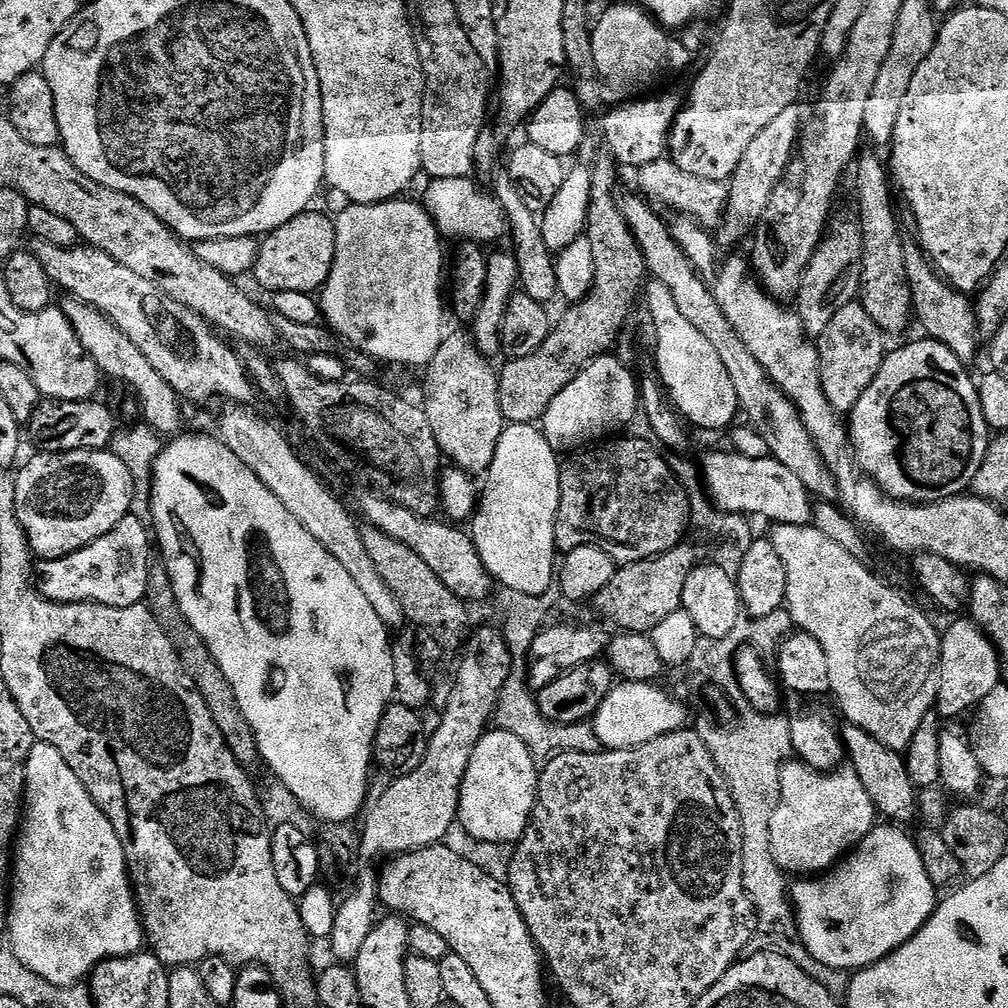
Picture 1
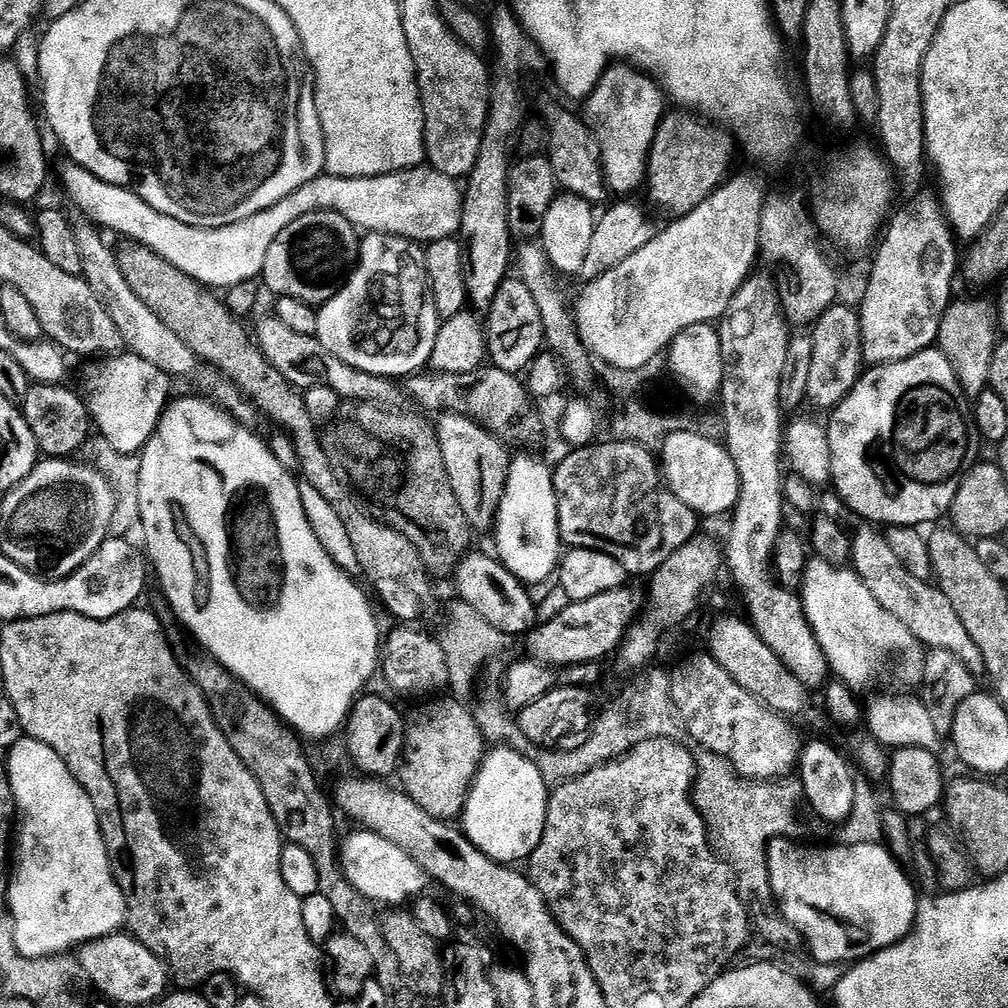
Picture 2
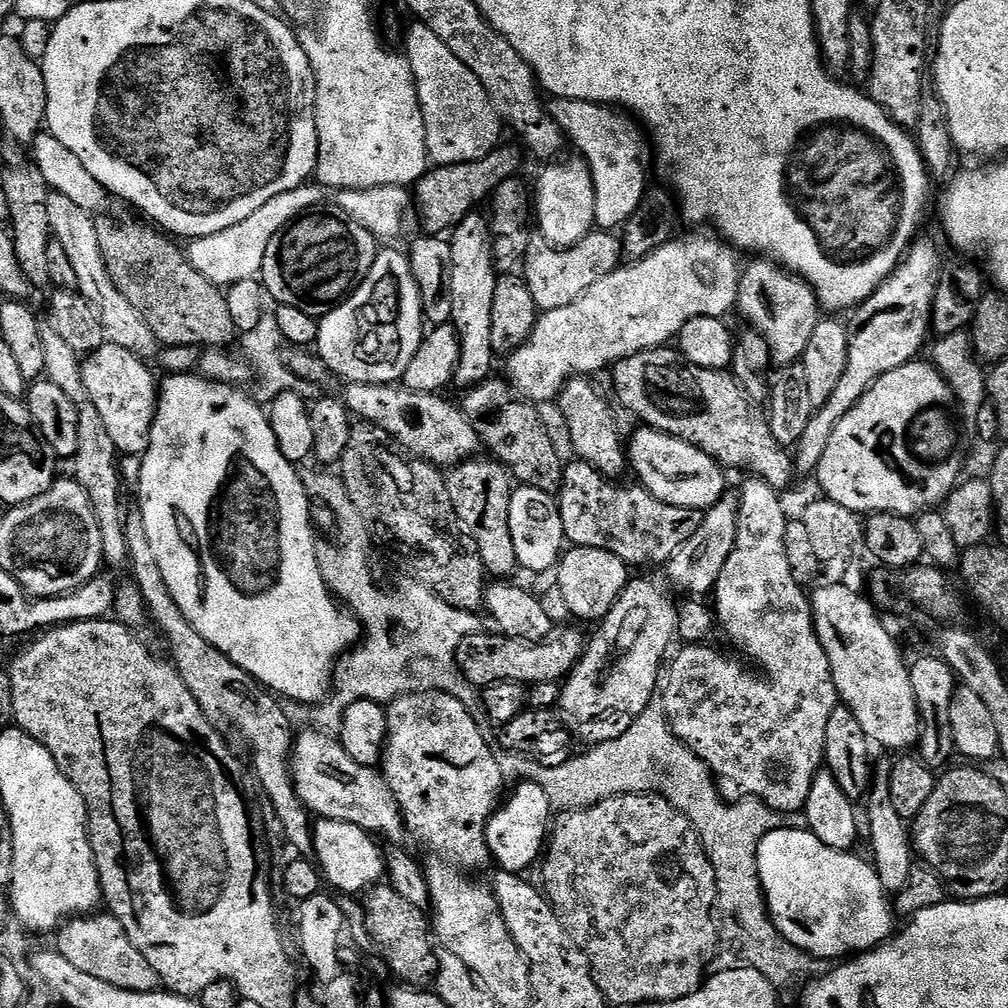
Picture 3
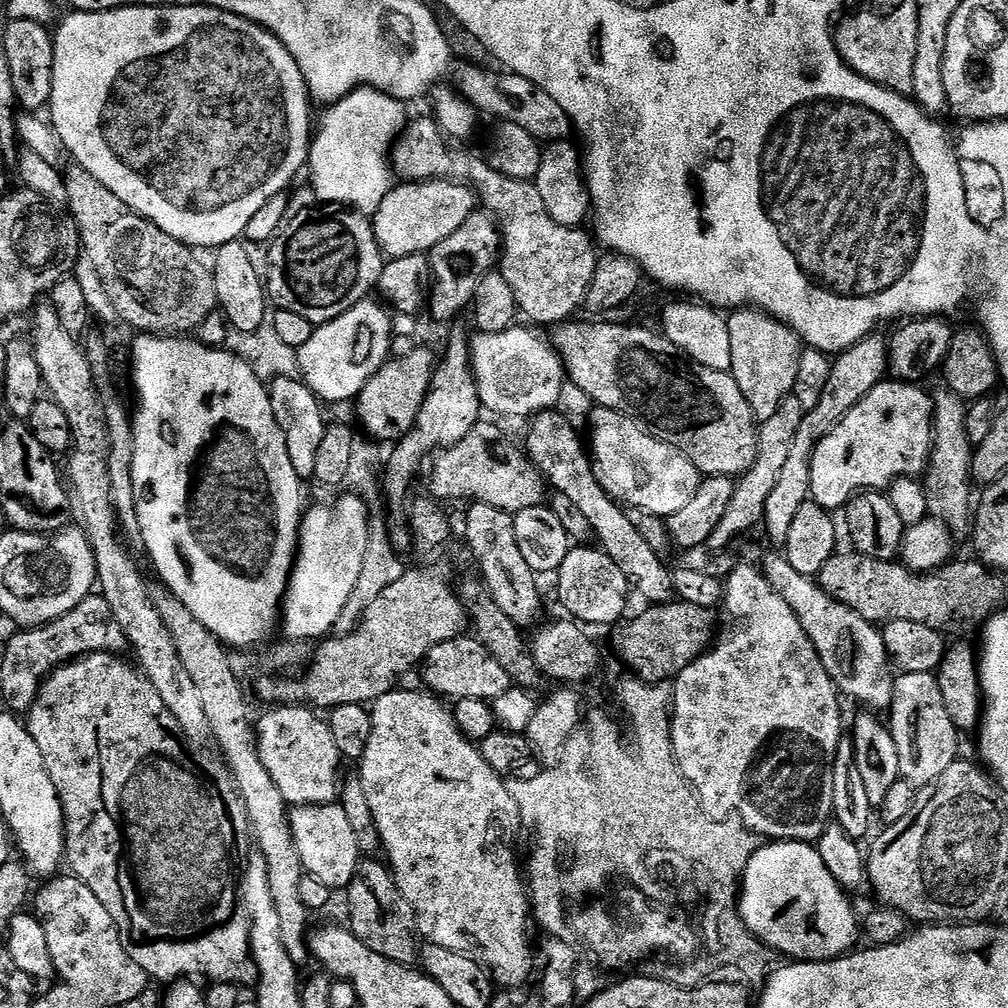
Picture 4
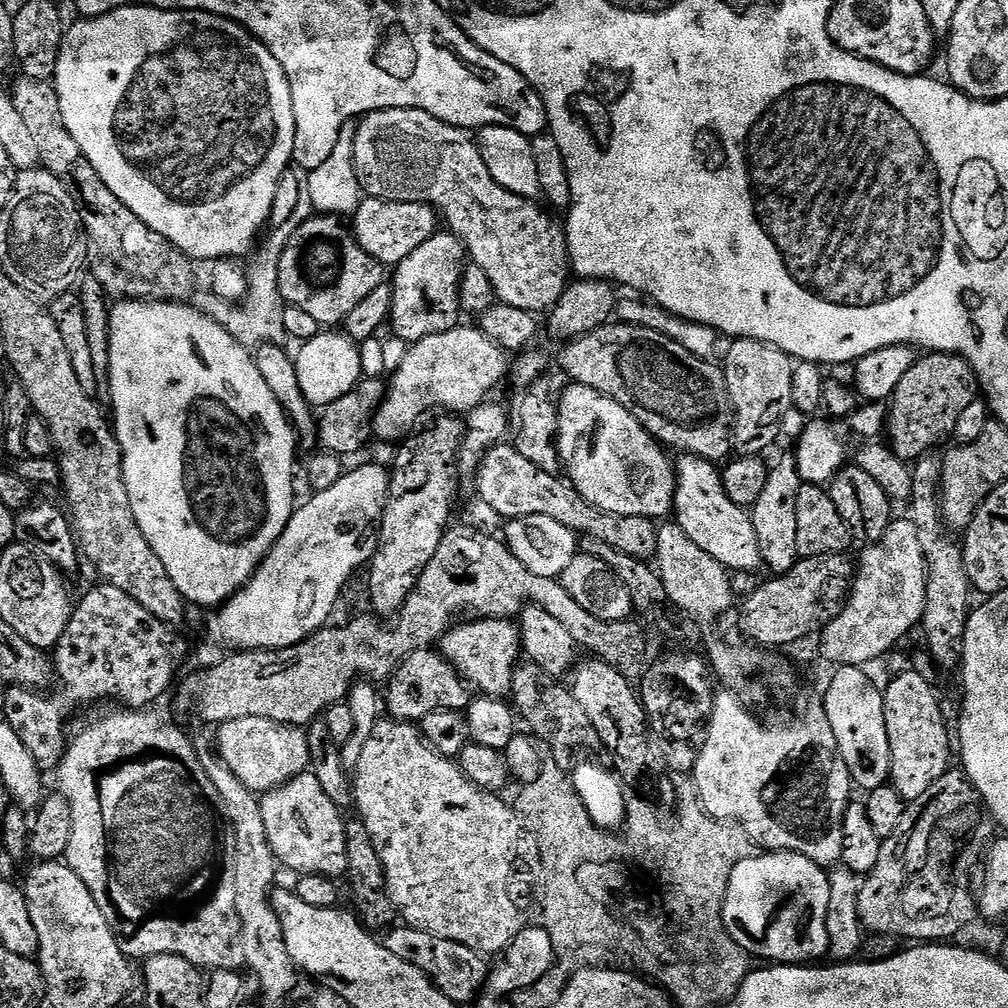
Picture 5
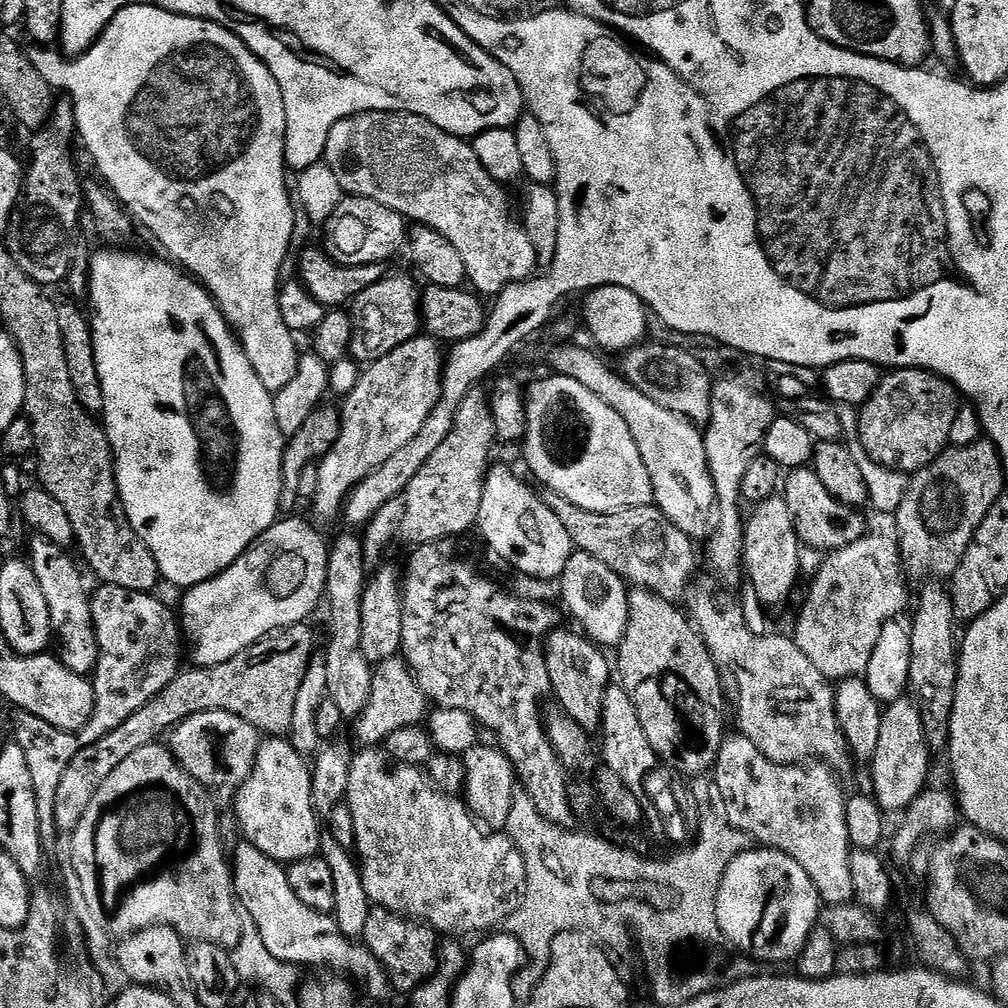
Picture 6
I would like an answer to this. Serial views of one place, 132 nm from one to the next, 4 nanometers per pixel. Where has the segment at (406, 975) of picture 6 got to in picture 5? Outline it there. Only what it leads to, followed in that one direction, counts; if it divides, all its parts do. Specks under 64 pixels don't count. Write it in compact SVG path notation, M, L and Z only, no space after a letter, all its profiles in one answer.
M389 927L388 937L382 940L390 954L398 954L398 958L402 958L402 962L410 962L410 966L418 966L418 970L425 972L456 1005L471 1005L477 999L486 980L486 966L484 968L480 961L483 960L481 953L470 950L470 946L462 946L462 942L450 942L417 928L396 927Z

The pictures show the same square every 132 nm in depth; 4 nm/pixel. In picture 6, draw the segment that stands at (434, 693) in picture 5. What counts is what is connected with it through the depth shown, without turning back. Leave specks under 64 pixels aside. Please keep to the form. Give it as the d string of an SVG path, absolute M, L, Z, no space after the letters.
M391 656L386 662L375 665L369 704L354 720L356 740L364 748L383 745L402 726L420 724L430 711L430 701L418 686L416 676L408 669L408 663L400 656Z

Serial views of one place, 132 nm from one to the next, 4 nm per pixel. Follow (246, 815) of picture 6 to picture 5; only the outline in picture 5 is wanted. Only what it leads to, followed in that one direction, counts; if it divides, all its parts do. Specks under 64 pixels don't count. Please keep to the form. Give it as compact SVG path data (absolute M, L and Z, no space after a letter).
M305 770L286 783L271 788L259 797L262 806L262 823L266 826L266 838L274 850L277 861L295 874L306 876L330 876L340 878L348 872L345 817L342 810L330 802L326 790L322 790L318 778Z

